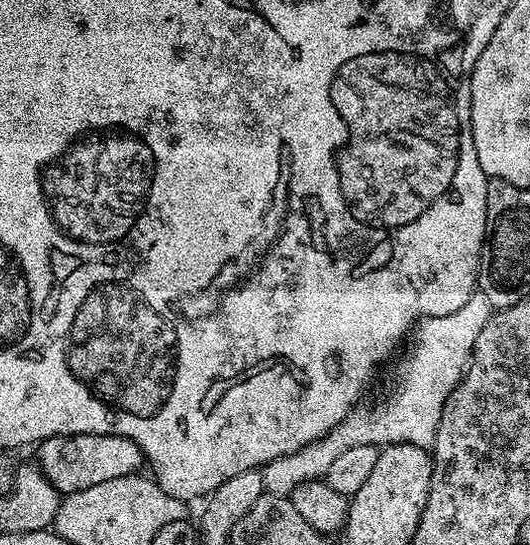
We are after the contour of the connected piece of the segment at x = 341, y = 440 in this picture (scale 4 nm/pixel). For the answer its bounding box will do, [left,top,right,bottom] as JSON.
[262,290,492,498]

